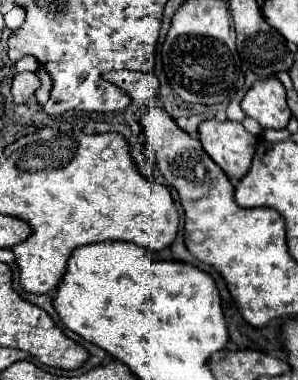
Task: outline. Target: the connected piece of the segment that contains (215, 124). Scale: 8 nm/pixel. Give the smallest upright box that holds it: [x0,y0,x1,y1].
[198,120,258,180]

